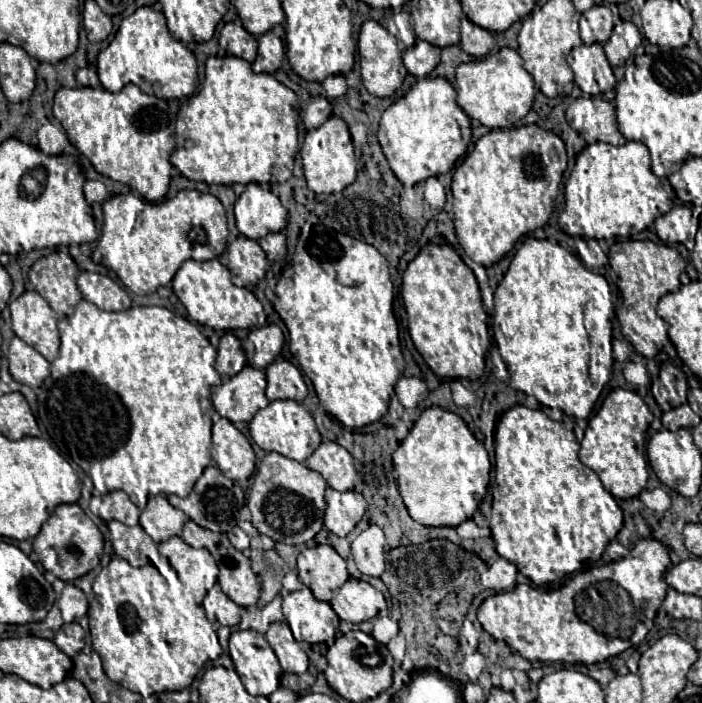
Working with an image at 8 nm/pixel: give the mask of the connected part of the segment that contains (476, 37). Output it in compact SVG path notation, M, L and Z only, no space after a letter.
M467 18L461 20L461 42L459 42L461 50L465 50L467 54L471 54L475 58L481 58L481 56L489 54L493 44L495 44L493 32L473 24Z

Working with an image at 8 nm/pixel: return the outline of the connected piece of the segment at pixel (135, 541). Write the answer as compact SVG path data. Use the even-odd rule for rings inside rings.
M117 520L109 522L110 541L114 556L125 558L131 566L157 564L161 560L157 544L139 526L125 526Z

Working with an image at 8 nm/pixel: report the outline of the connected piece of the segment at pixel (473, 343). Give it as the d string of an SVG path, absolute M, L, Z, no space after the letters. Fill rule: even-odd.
M425 244L403 274L403 302L409 334L439 378L479 378L490 347L487 314L471 268L447 244Z

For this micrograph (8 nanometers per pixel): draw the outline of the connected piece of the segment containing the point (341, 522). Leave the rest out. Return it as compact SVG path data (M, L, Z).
M327 488L325 500L327 500L325 528L335 536L347 536L367 510L365 498L355 490L335 492L333 488Z

